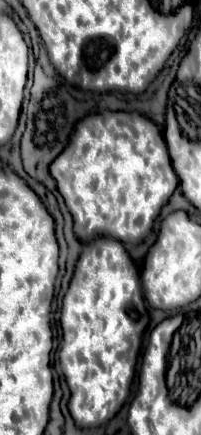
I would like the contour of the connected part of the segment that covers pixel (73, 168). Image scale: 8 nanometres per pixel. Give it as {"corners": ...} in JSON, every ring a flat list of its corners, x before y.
{"corners":[[97,113,77,123,69,145,51,163,57,191,73,215,79,241,111,237,119,243,143,243,179,185,159,127,139,113]]}

